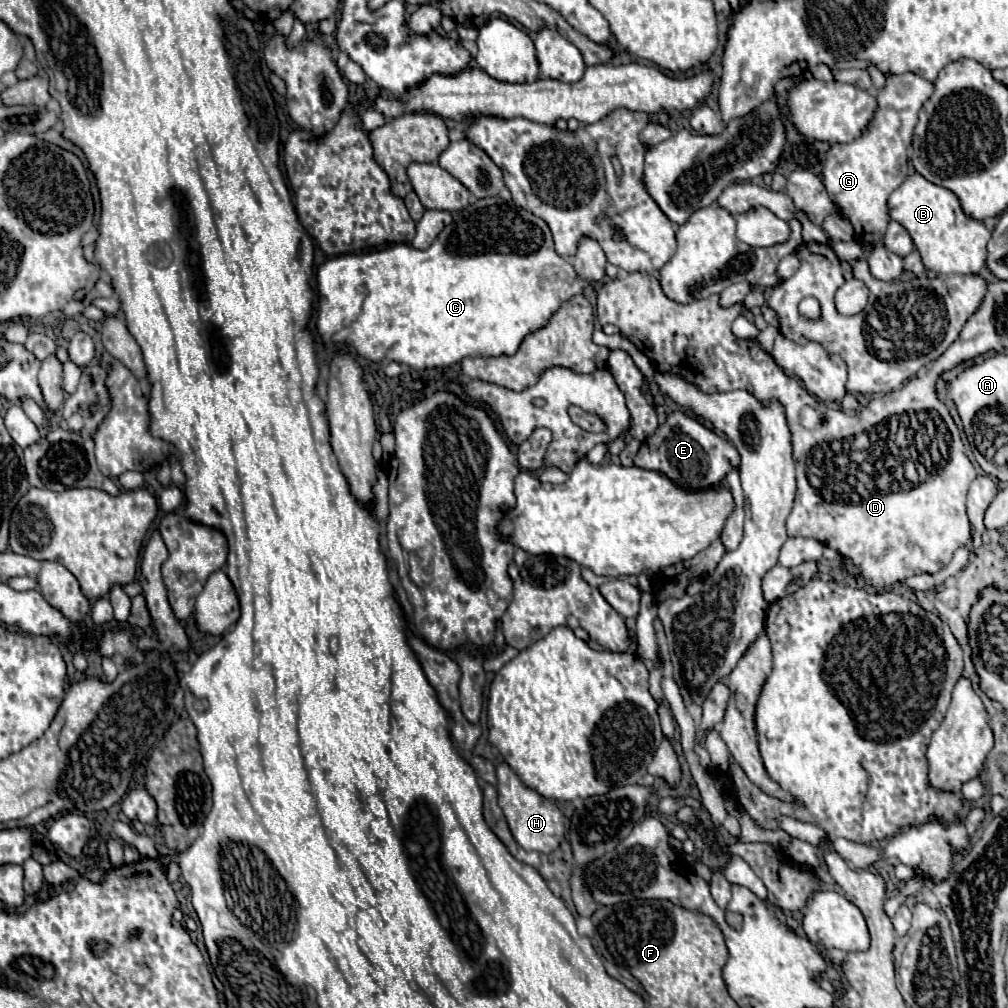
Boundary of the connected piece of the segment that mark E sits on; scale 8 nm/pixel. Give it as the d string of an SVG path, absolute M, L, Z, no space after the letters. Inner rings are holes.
M672 411L642 445L638 455L634 457L634 465L642 469L654 469L670 477L674 483L686 487L686 489L702 489L710 487L714 483L724 481L730 467L738 467L740 457L734 445L730 445L726 439L718 437L714 431L706 429L702 423L692 419L690 415L682 411Z

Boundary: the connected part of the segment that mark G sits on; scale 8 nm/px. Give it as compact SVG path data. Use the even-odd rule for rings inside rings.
M892 75L886 79L886 87L878 93L878 113L866 133L850 143L836 143L828 151L822 177L826 191L838 211L852 223L854 239L860 245L876 245L890 223L888 197L902 185L908 173L908 147L912 143L912 131L918 123L918 111L924 101L934 93L934 83L914 75Z

